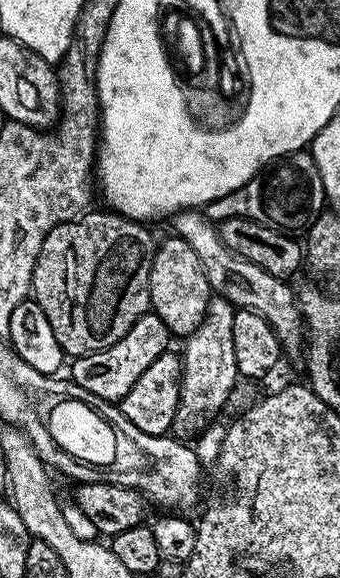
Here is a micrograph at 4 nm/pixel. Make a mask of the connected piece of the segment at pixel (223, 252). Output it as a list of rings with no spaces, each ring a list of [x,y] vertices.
[[[200,209],[178,210],[172,215],[172,233],[185,238],[191,248],[195,248],[195,256],[199,256],[199,264],[203,264],[203,272],[209,281],[209,289],[214,295],[226,298],[235,308],[254,310],[263,316],[281,341],[281,349],[286,355],[300,359],[305,345],[305,328],[294,287],[284,278],[271,276],[271,272],[263,272],[259,264],[251,264],[243,260],[227,244],[219,233],[218,227],[205,217]]]

